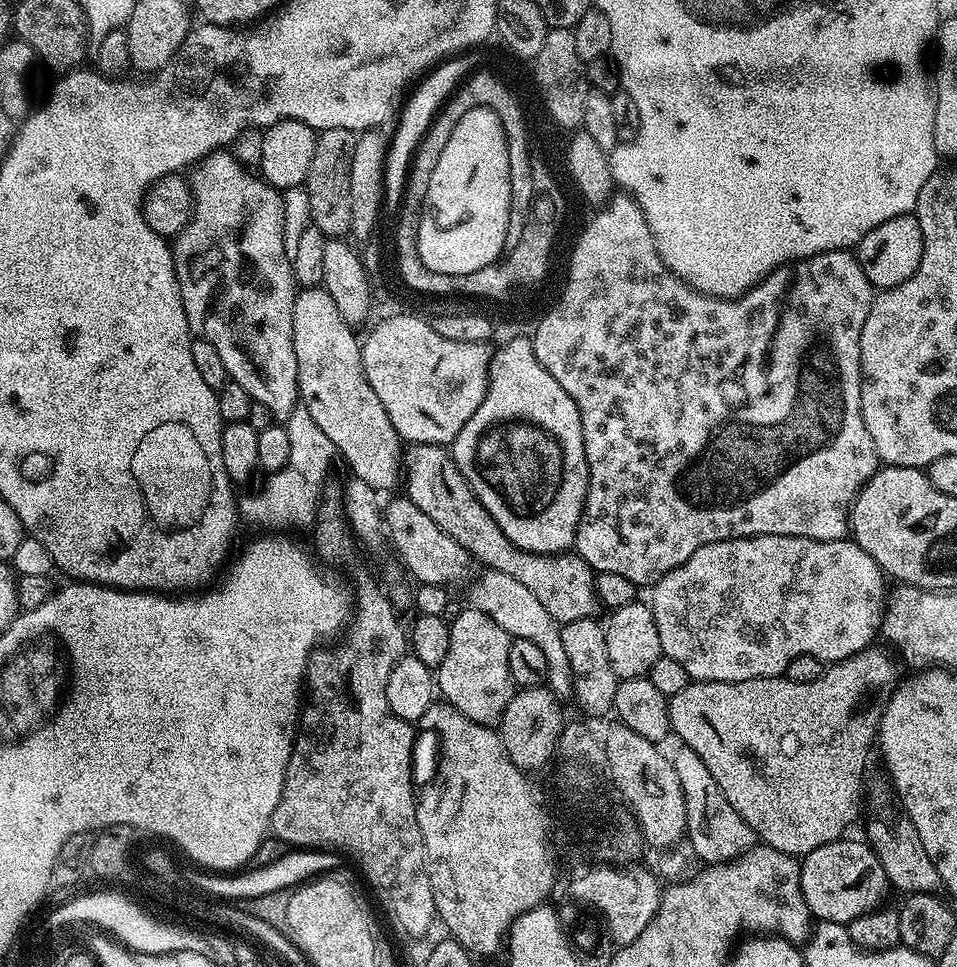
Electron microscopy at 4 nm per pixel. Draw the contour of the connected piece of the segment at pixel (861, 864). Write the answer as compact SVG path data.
M841 838L826 843L816 850L806 854L800 863L800 885L802 886L803 898L806 900L807 908L811 910L817 921L838 922L847 925L850 921L864 916L868 912L875 911L890 885L885 876L884 868L867 841L848 840Z

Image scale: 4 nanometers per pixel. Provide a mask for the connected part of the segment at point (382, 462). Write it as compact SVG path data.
M325 288L297 291L294 302L294 358L298 358L299 403L309 410L315 425L330 438L339 459L348 463L353 477L384 494L402 480L402 441L394 430L374 386L366 378L362 344L334 306Z

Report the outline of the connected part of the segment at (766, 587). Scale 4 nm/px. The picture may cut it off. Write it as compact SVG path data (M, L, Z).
M743 536L737 540L703 544L698 550L694 550L694 554L690 554L690 558L686 558L682 566L671 568L661 580L656 581L651 589L650 607L658 626L661 653L680 663L689 678L693 681L742 682L750 678L783 676L787 673L790 662L799 656L813 656L825 662L835 662L850 658L869 647L884 623L886 601L890 596L890 588L884 585L884 580L886 581L886 573L878 566L878 562L874 562L874 558L870 558L870 554L866 554L866 550L859 548L851 538L811 540L801 536Z

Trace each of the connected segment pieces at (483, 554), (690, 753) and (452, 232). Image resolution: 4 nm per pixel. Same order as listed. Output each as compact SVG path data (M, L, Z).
M417 444L411 451L412 453L409 456L407 453L406 456L406 484L408 480L406 495L408 499L414 502L414 506L418 506L418 510L422 510L422 514L427 514L441 530L450 534L450 538L454 538L454 542L458 542L458 546L462 546L473 561L477 560L478 563L484 564L480 566L485 569L510 574L510 578L522 582L522 586L526 586L526 590L530 590L530 594L534 594L534 598L538 598L538 602L542 602L546 614L550 614L550 618L554 618L561 626L570 622L578 622L578 618L593 618L597 615L596 608L601 607L601 602L596 596L596 577L592 568L581 556L576 555L572 550L551 554L522 551L518 546L514 546L514 542L510 542L510 538L506 538L506 534L502 534L498 522L494 522L494 518L490 518L486 506L482 506L482 502L478 502L474 490L470 490L466 478L458 470L456 463L452 461L452 453L447 447L439 444Z
M683 746L677 749L676 753L671 753L670 759L675 773L678 774L678 781L681 782L682 798L685 799L687 843L692 844L696 851L697 861L705 865L725 864L753 847L758 839L754 830L746 826L742 814L738 814L738 810L734 810L730 802L726 802L726 794L722 794L718 782L714 782L714 774L706 770L706 762L702 762L702 758L694 754L694 750Z
M474 108L464 113L461 121L454 127L453 134L446 142L440 157L437 158L437 164L433 166L429 189L425 192L423 202L420 253L428 259L430 268L437 270L440 278L471 274L495 265L501 259L508 237L512 205L511 161L512 158L507 156L506 134L498 113L486 108Z

